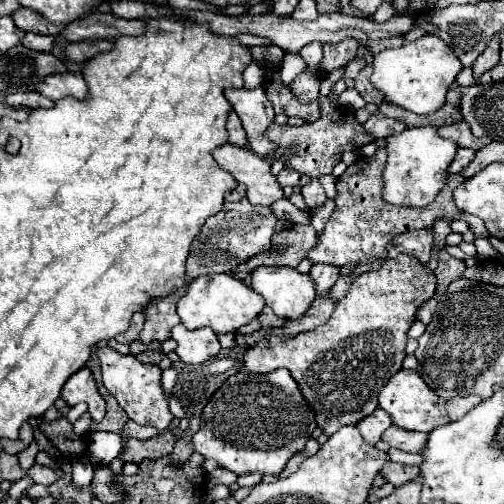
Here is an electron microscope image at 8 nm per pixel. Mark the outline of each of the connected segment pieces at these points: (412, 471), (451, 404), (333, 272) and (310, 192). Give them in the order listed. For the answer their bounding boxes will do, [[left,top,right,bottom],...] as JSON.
[[382,462,420,486],[446,394,482,420],[310,264,340,294],[302,178,326,210]]

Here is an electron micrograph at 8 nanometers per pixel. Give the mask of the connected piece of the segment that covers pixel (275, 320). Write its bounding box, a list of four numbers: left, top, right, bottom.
[240,306,284,334]

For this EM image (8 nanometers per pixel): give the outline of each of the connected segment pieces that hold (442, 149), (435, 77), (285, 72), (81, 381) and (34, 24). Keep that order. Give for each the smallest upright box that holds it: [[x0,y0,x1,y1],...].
[[382,126,458,208],[372,34,462,114],[280,53,306,84],[62,368,106,422],[12,8,64,34]]

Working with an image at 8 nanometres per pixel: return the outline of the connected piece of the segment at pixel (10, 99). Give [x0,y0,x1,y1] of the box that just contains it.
[6,92,54,110]

